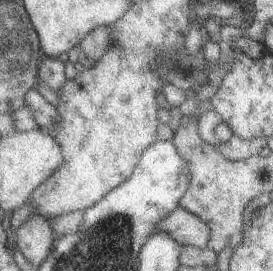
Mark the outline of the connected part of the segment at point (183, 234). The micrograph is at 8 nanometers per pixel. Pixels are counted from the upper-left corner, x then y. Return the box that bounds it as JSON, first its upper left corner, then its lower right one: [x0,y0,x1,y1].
[157,206,213,248]

